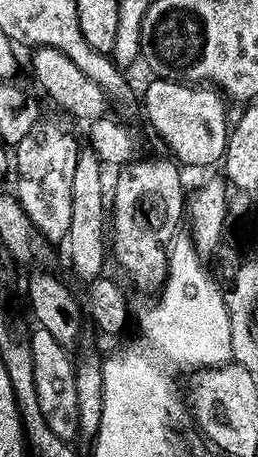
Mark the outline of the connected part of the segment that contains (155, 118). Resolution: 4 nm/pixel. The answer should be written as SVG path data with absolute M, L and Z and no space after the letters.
M157 77L149 81L146 95L144 91L144 119L146 115L155 133L166 142L169 154L179 164L187 163L190 167L206 167L217 159L219 162L225 156L228 138L227 100L210 85L177 83Z

